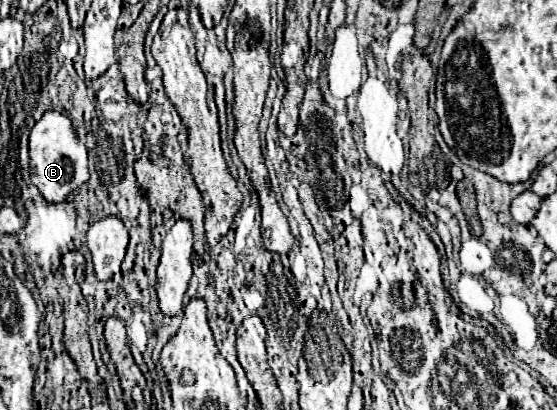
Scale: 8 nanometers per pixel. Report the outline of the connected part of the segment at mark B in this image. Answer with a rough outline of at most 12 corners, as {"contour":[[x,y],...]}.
{"contour":[[67,115],[31,129],[31,183],[61,203],[89,181],[87,149]]}

